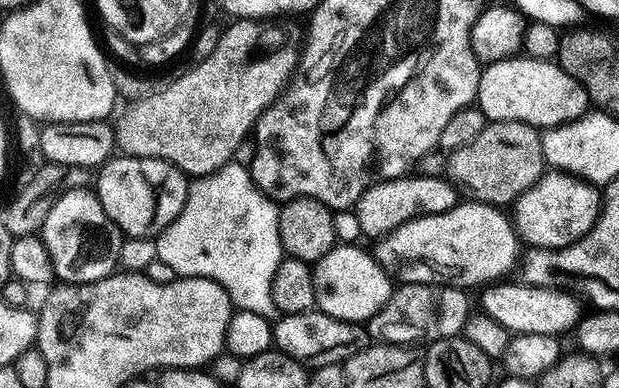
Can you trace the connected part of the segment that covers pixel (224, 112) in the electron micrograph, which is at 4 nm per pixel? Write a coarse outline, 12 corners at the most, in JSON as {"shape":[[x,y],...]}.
{"shape":[[235,18],[217,50],[113,127],[191,178],[236,159],[299,60],[291,22]]}

